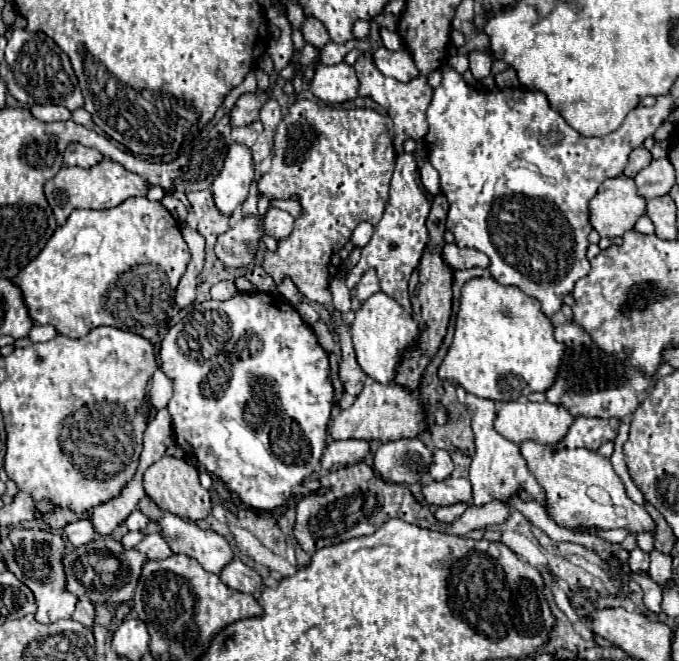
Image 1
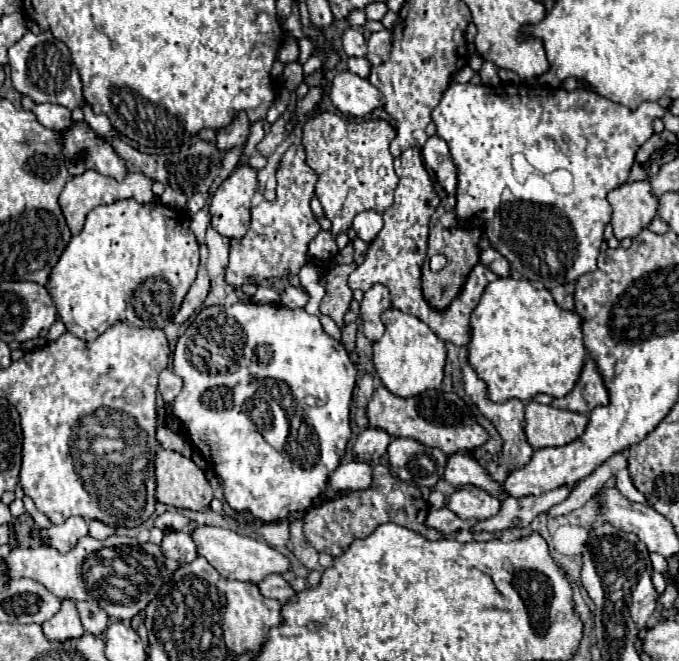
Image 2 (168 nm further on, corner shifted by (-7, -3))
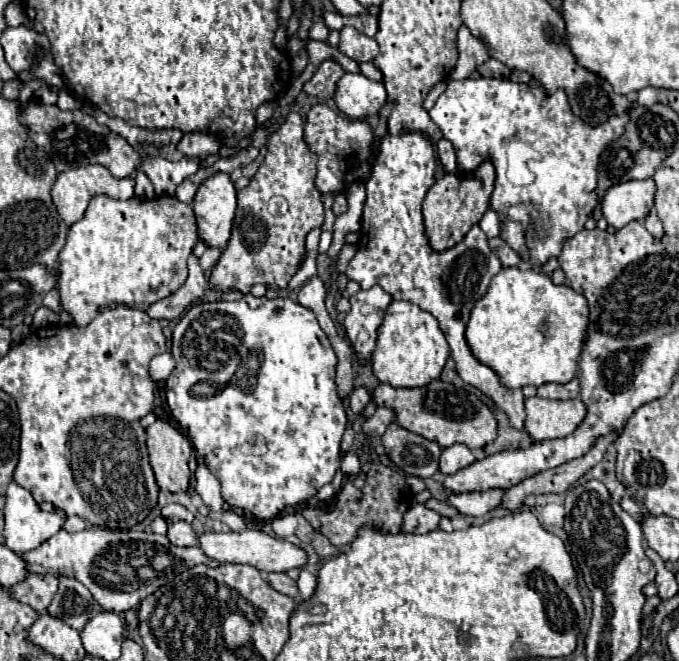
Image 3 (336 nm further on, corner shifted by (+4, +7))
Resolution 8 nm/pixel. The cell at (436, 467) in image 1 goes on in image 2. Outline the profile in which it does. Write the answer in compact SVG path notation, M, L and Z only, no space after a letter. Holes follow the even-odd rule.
M454 454L448 458L444 478L452 486L476 486L486 490L492 496L498 496L504 500L506 496L502 494L502 486L470 456L470 454Z

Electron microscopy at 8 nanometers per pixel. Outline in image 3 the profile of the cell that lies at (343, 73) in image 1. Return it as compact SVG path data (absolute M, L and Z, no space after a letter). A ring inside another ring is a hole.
M345 72L337 80L335 96L337 108L353 120L363 120L375 116L379 108L387 102L385 86L381 82L369 80L363 74Z

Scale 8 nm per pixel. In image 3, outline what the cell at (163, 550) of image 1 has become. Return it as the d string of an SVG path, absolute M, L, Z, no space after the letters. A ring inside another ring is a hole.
M179 520L179 522L171 522L169 530L167 530L167 540L175 546L197 546L197 534L191 528L191 524Z

